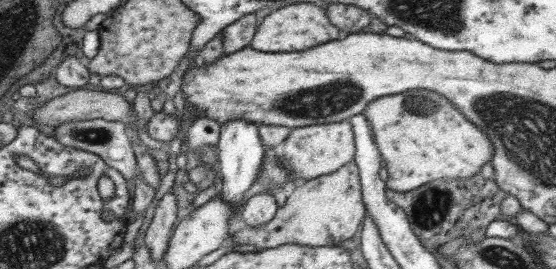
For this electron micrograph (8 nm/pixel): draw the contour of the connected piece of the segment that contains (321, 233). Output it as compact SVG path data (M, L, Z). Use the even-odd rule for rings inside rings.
M345 163L338 170L295 185L287 191L282 208L278 208L272 219L258 227L240 229L231 235L231 247L254 245L257 250L296 244L308 247L338 245L342 240L356 238L364 216L361 198L361 183L356 164Z

